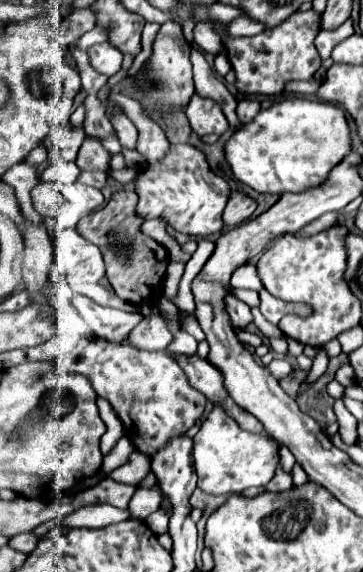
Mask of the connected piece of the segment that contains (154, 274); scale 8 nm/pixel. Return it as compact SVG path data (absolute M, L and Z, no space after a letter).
M120 189L102 209L96 209L90 215L82 217L76 231L102 251L106 263L106 277L118 297L136 305L152 305L160 297L162 277L168 265L168 251L160 243L138 231L142 221L140 217L136 217L134 207L136 193L130 189Z

